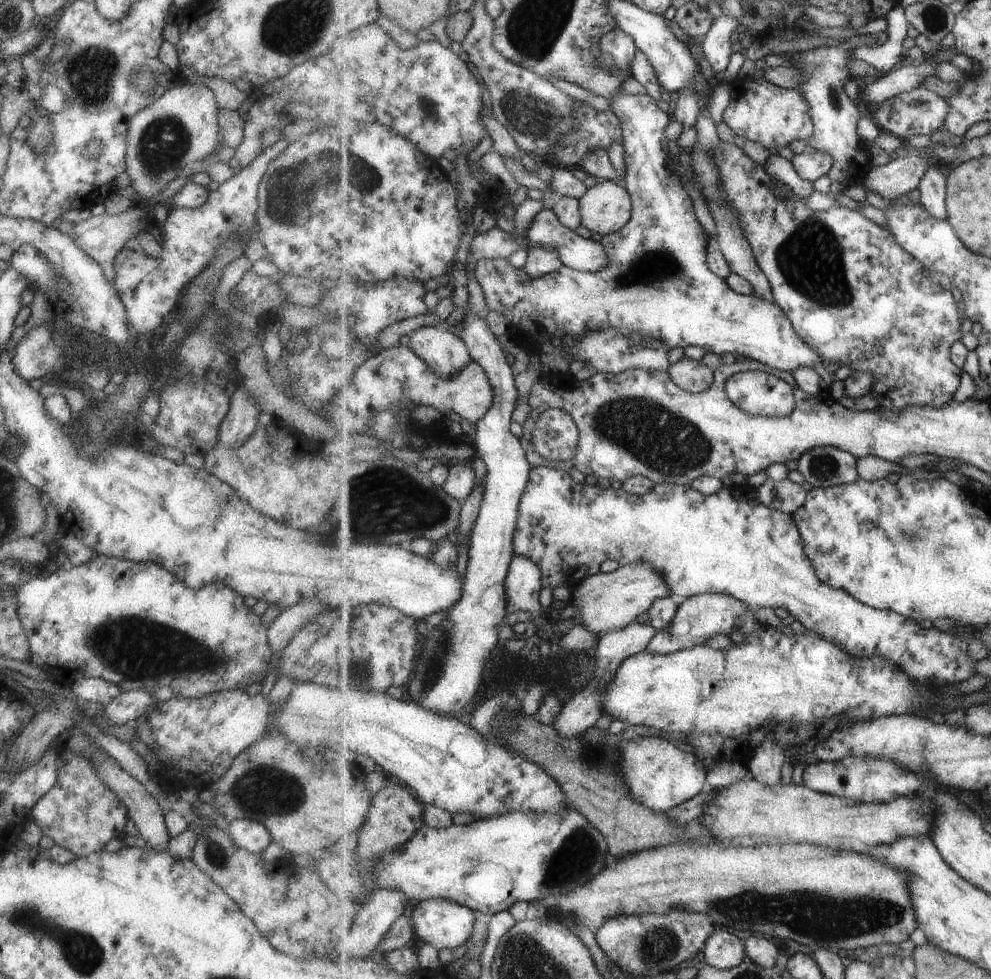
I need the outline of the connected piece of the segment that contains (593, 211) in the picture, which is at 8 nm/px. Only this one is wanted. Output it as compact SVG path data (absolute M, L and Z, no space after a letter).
M616 180L598 183L580 198L582 224L603 236L621 230L631 220L632 210L630 192Z

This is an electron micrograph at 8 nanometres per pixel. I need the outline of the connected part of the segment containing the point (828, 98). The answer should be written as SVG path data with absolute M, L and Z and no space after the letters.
M843 42L843 44L831 44L829 46L815 48L811 51L806 51L803 56L797 54L797 56L792 56L788 59L789 62L792 60L799 60L799 62L803 62L804 64L801 68L804 72L804 81L798 89L807 99L807 102L810 102L812 108L810 113L813 118L813 135L811 136L811 140L807 138L793 140L788 147L797 155L801 153L814 153L815 151L826 151L835 162L833 168L831 168L831 172L829 172L831 180L833 180L833 182L840 182L845 187L857 184L862 185L862 181L865 180L865 176L867 175L867 165L862 161L859 153L859 146L861 146L862 139L859 137L859 134L857 134L857 124L859 124L859 120L861 120L861 117L863 117L865 113L862 104L851 100L849 94L845 92L845 82L847 82L847 80L857 80L860 90L865 88L857 78L849 74L849 66L847 66L847 62L849 62L851 58L856 59L856 57L852 56L852 50L857 48L857 46L855 47L853 44L849 44L849 42Z

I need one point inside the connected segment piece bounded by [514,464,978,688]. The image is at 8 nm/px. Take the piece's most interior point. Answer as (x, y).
(729, 542)

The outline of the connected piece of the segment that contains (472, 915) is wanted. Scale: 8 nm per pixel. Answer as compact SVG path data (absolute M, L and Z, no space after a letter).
M429 899L419 902L412 911L409 922L412 922L417 936L425 943L431 943L435 948L457 948L461 944L467 944L471 935L474 933L477 912L469 907L460 905L458 902L448 899Z

